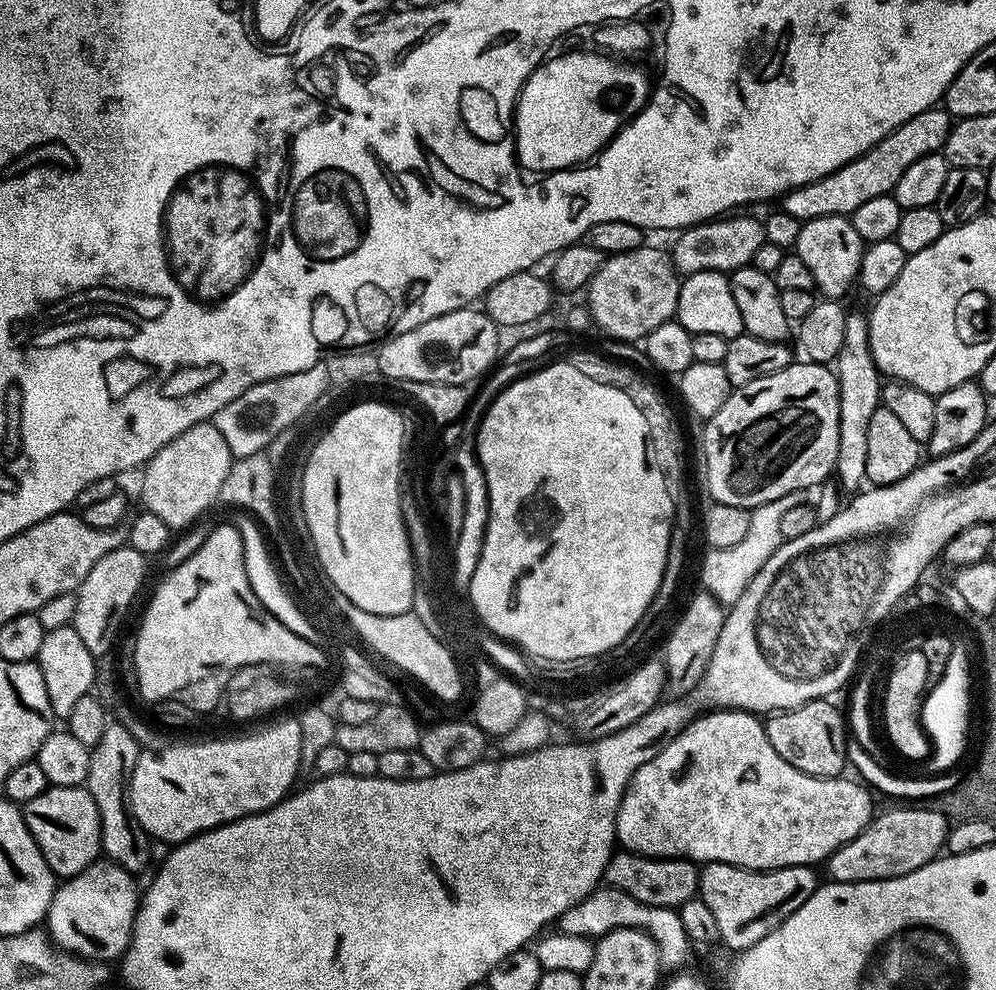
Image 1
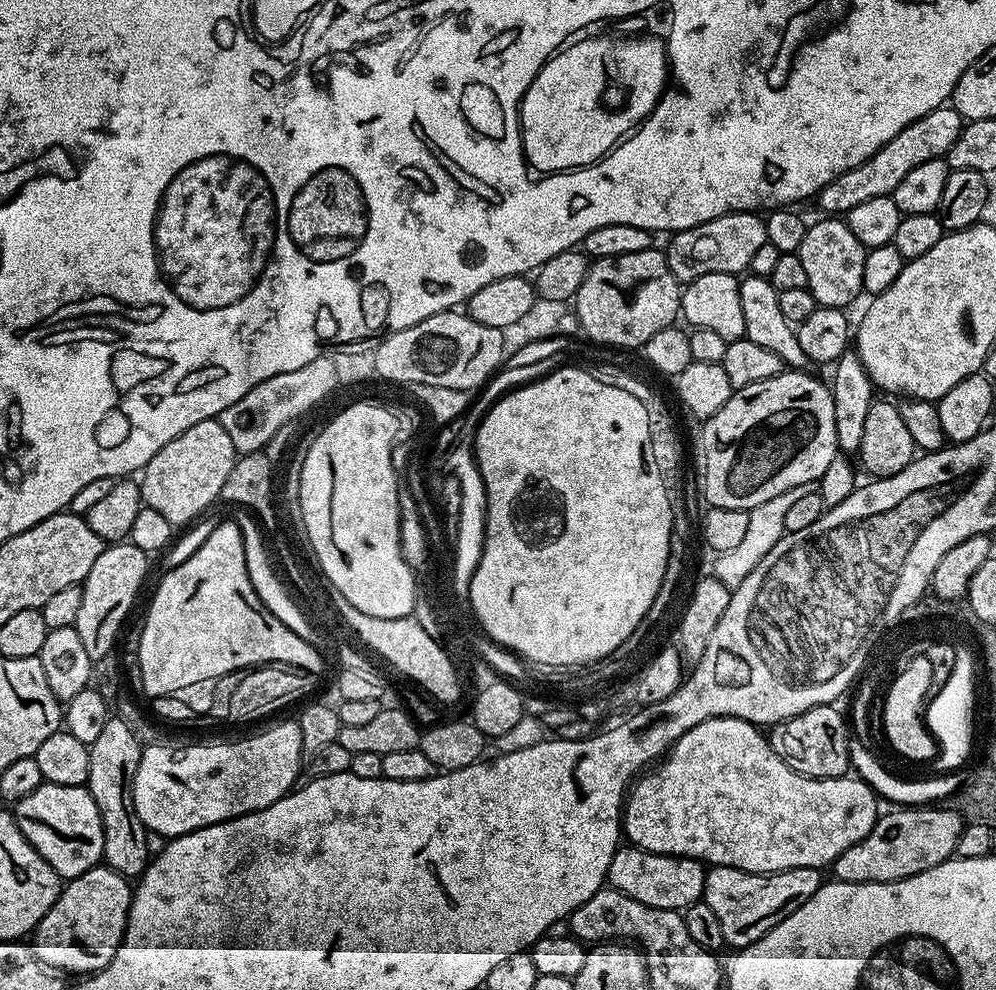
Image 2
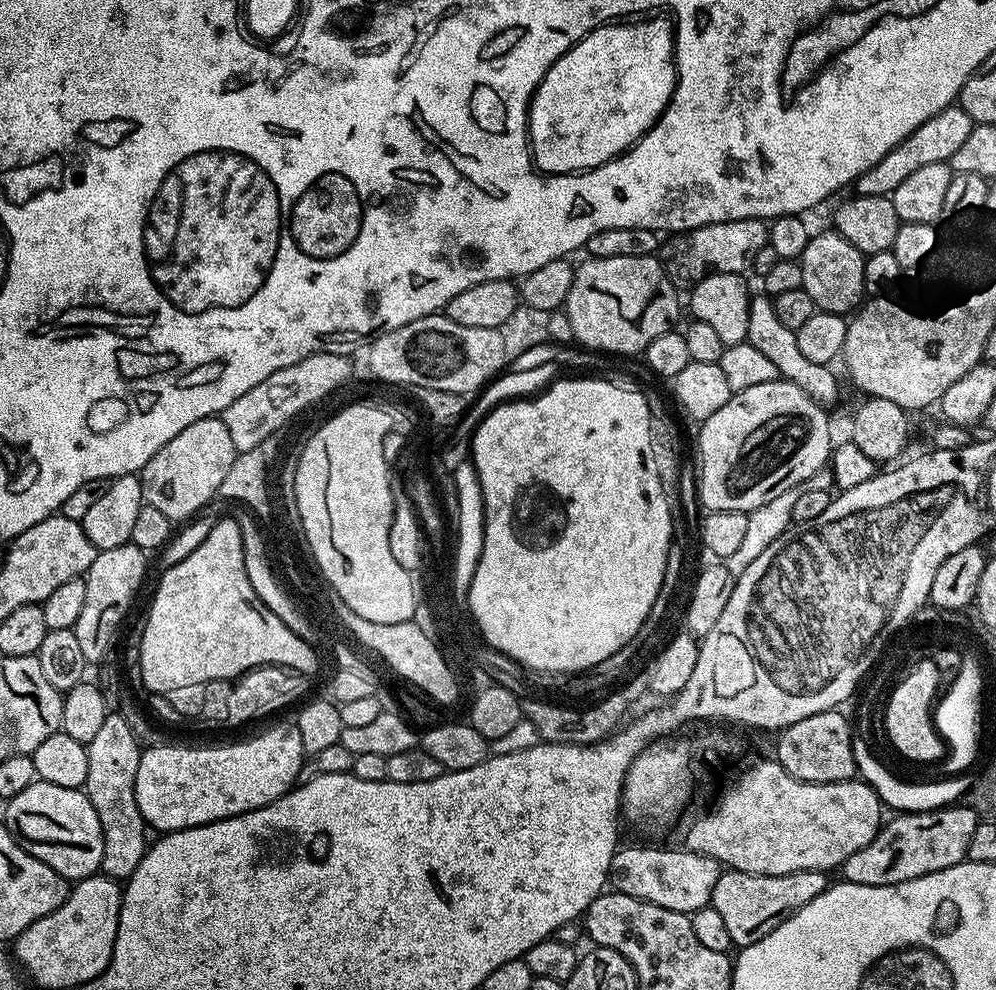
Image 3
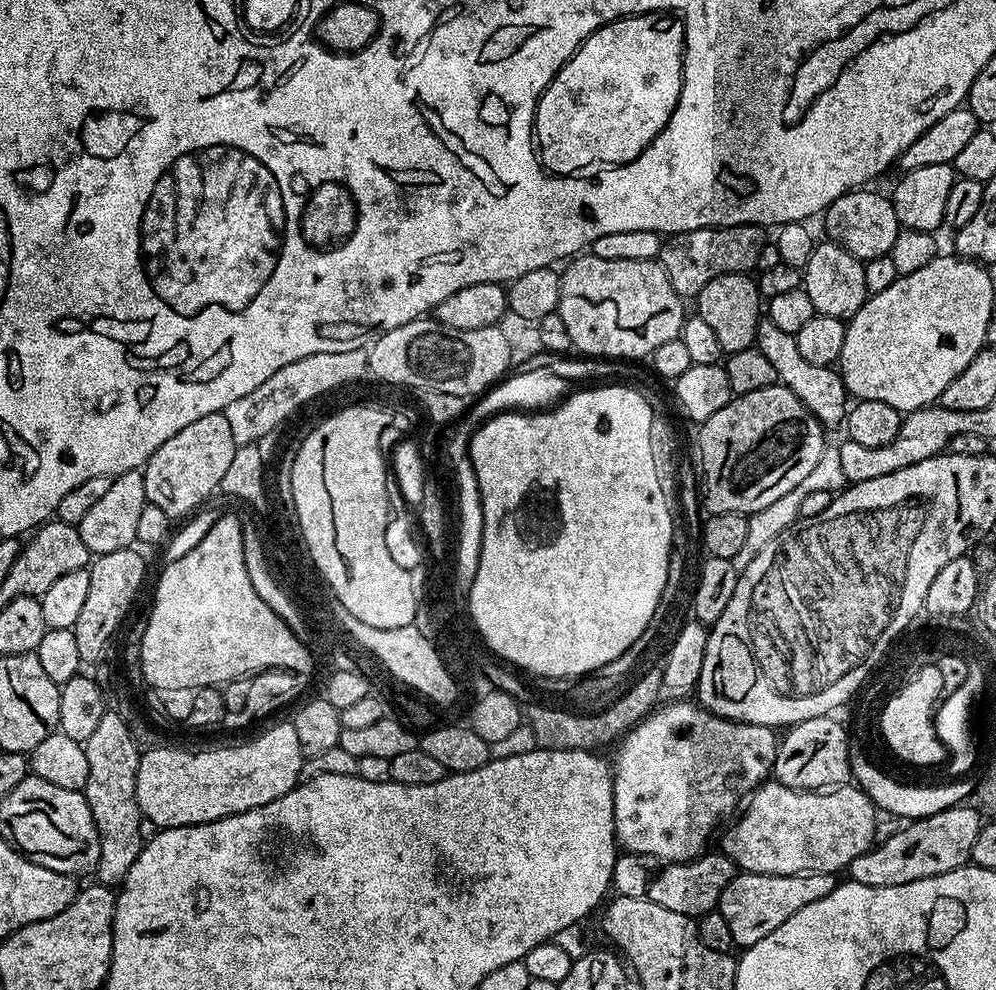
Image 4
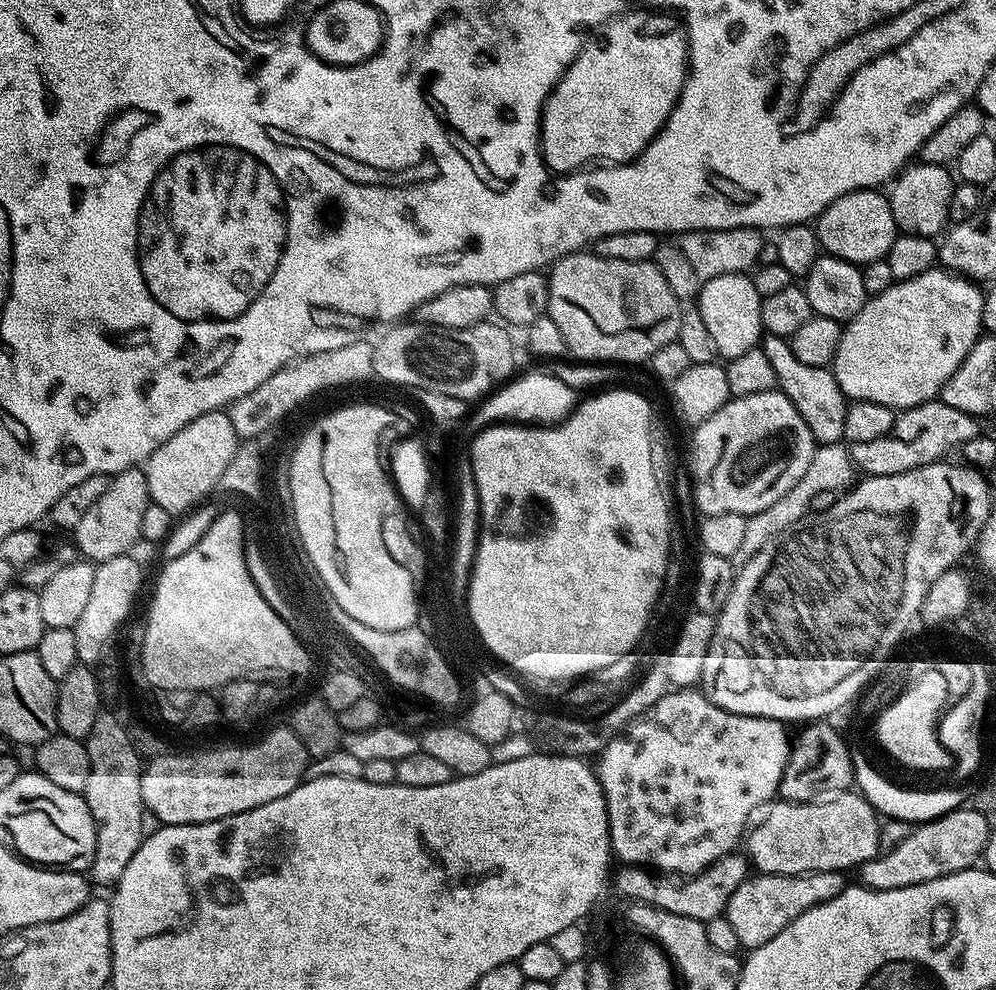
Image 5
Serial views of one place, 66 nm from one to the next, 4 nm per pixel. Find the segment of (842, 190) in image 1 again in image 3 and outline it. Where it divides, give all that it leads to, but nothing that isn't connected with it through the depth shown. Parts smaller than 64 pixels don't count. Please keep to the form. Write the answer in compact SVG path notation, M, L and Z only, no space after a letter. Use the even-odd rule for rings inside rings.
M951 104L939 111L933 118L928 118L914 133L890 150L882 161L871 168L866 175L860 175L854 185L857 195L890 196L898 184L909 174L914 174L919 167L935 162L947 163L961 145L968 139L975 124L968 114L958 104Z

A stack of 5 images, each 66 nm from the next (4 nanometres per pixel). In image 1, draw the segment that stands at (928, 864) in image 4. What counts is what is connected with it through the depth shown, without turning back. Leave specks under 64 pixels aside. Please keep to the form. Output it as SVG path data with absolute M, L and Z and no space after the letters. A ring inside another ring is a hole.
M892 808L889 812L873 815L872 821L850 842L846 842L833 856L828 857L826 867L837 884L857 884L871 880L902 878L945 851L948 842L950 820L943 811L935 808Z

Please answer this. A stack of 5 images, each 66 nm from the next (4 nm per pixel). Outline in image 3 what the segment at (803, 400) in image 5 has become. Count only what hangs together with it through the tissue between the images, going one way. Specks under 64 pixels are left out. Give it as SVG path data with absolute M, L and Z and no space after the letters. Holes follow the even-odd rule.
M758 294L752 296L750 302L750 330L746 343L762 350L774 366L778 366L783 379L794 382L794 386L802 386L808 394L819 404L831 406L840 396L840 380L831 371L833 370L827 364L810 362L810 358L802 355L802 350L798 350L798 338L796 332L790 330L790 326L783 324L774 310L774 299L767 294Z

